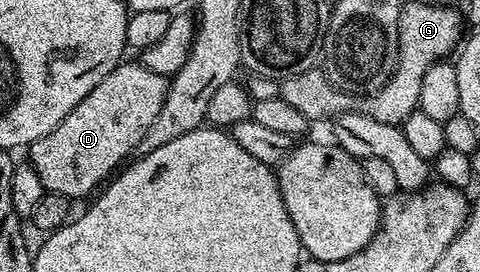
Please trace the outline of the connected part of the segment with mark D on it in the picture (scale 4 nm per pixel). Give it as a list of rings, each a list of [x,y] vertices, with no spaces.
[[[127,61],[116,65],[114,71],[110,71],[110,75],[106,75],[106,79],[102,79],[102,83],[98,83],[98,87],[94,87],[94,91],[90,91],[90,95],[86,95],[86,99],[82,99],[82,103],[78,103],[78,107],[74,107],[74,111],[70,111],[62,123],[58,123],[58,127],[54,127],[54,131],[27,146],[27,160],[34,171],[38,171],[38,179],[42,179],[47,192],[66,195],[70,199],[91,198],[113,176],[114,171],[119,170],[136,153],[138,143],[142,143],[142,137],[146,131],[150,131],[154,119],[158,119],[168,94],[169,78],[158,71],[150,71],[143,63],[136,62],[135,65]]]

